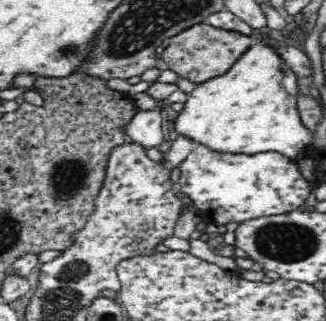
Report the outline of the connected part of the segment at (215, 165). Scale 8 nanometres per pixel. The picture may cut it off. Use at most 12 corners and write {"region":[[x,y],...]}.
{"region":[[277,152],[180,164],[179,194],[206,224],[299,209],[307,180]]}

